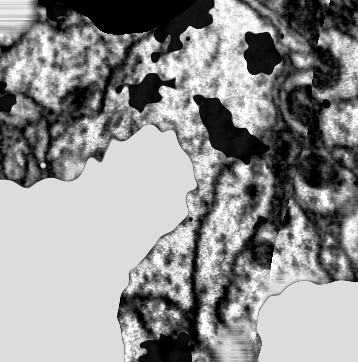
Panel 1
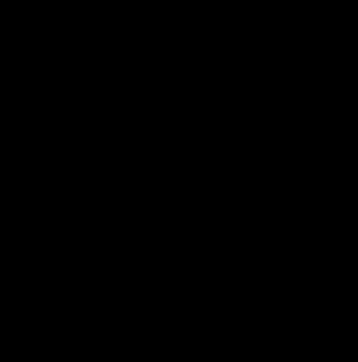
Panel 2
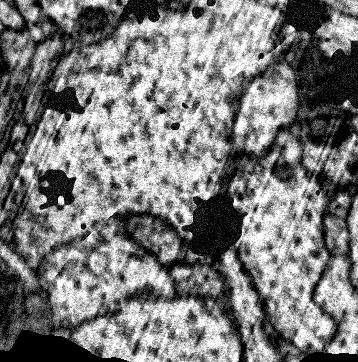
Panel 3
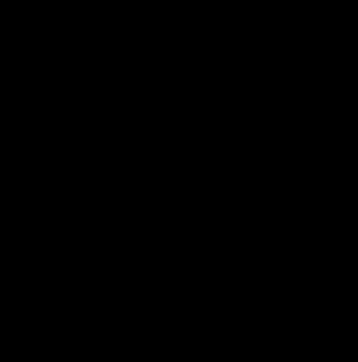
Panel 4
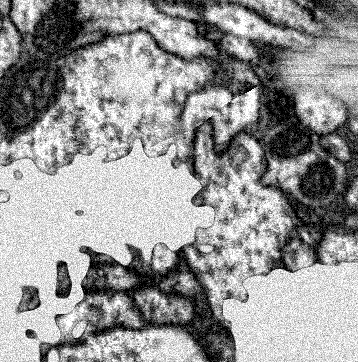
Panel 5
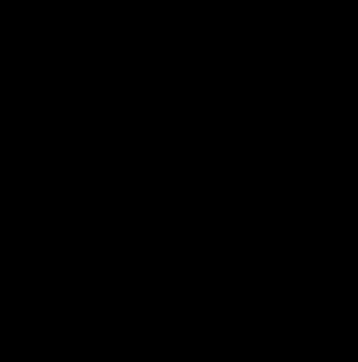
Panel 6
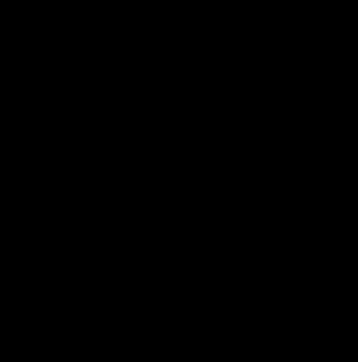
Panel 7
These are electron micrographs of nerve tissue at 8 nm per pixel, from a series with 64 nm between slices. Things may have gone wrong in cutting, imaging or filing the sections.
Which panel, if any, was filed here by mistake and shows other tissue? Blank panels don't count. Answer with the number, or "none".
none

